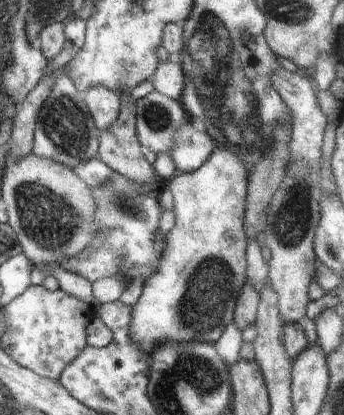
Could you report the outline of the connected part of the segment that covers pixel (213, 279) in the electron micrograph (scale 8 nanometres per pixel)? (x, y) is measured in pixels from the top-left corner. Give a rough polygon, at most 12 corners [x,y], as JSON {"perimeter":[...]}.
{"perimeter":[[219,145],[175,222],[131,341],[216,343],[246,279],[250,172]]}

